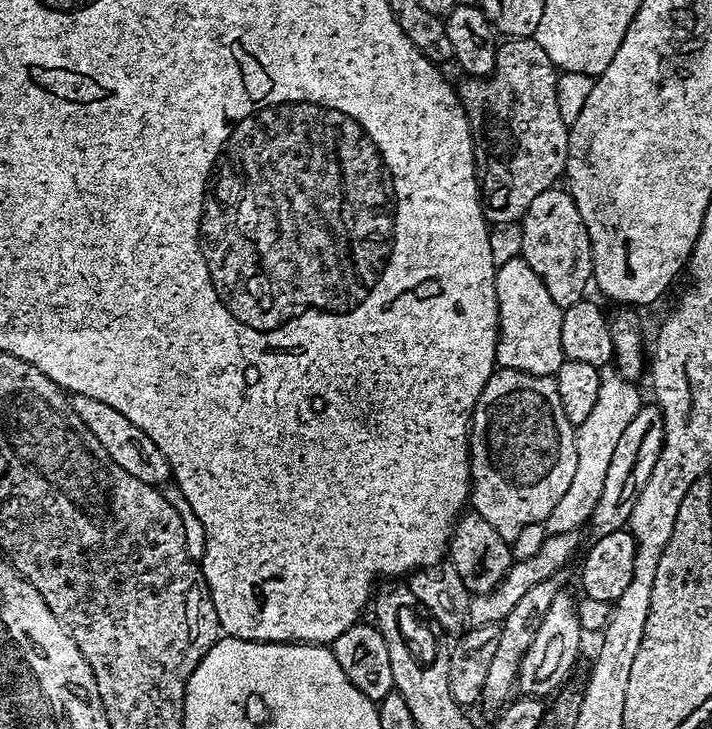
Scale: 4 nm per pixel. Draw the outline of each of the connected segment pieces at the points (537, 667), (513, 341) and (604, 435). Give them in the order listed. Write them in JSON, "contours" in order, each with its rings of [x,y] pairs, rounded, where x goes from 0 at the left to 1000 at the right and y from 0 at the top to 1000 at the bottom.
{"contours":[[[[775,823],[768,838],[757,849],[754,868],[740,894],[732,903],[728,944],[735,953],[754,957],[768,956],[782,948],[784,940],[775,933],[787,933],[809,908],[809,882],[817,874],[813,848],[802,823]]],[[[722,351],[697,369],[697,498],[704,505],[722,505],[757,516],[779,512],[794,492],[789,480],[788,418],[772,409],[772,398],[761,392],[761,381],[744,370],[735,351]]],[[[864,503],[843,505],[843,528],[840,528],[837,550],[809,587],[809,643],[803,647],[802,658],[798,660],[798,669],[787,679],[775,702],[767,709],[768,723],[775,730],[795,730],[808,726],[815,709],[830,704],[834,693],[843,684],[851,645],[857,639],[857,628],[862,623],[862,612],[865,602],[871,599],[871,590],[882,572],[902,558],[899,538],[893,531],[892,525],[872,519]]]]}

